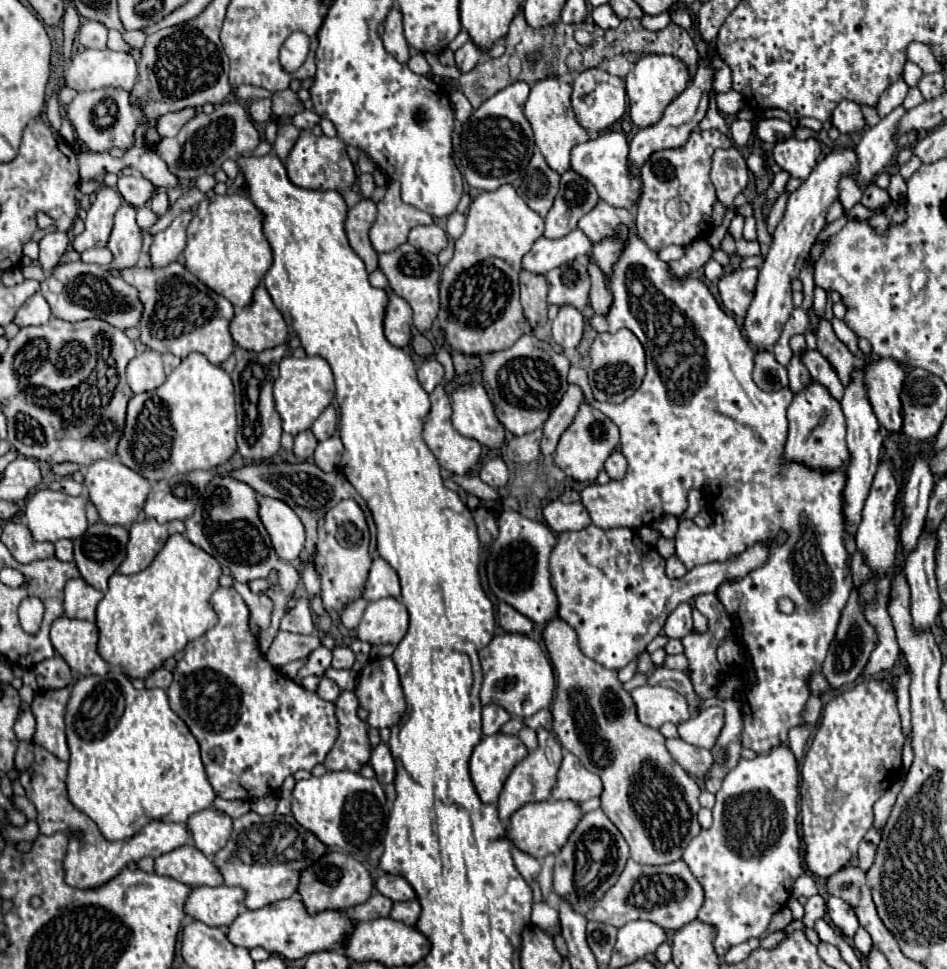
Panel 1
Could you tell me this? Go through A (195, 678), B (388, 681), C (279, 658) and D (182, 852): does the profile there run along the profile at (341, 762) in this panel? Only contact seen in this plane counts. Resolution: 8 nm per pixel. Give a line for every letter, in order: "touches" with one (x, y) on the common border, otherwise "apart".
A: touches (337, 733)
B: touches (356, 697)
C: apart
D: apart

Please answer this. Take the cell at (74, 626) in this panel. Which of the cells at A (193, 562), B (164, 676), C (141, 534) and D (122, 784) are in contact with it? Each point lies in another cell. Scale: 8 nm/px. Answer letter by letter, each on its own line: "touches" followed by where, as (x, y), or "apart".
A: touches (97, 645)
B: apart
C: apart
D: touches (96, 674)

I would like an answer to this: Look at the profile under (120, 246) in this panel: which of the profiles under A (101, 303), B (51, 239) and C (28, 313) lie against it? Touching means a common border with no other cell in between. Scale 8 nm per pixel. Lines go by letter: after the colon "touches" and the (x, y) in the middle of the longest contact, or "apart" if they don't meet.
A: touches (112, 272)
B: apart
C: apart

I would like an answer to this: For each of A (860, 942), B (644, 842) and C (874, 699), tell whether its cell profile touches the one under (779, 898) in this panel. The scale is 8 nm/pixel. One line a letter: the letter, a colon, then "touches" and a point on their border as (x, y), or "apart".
A: apart
B: touches (689, 842)
C: touches (798, 820)

